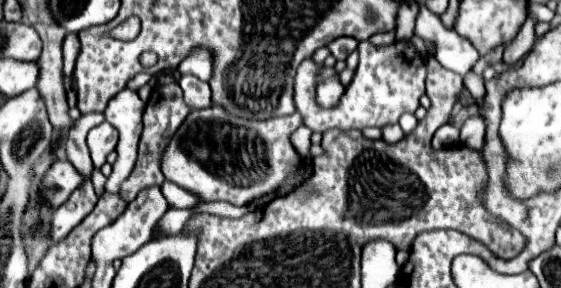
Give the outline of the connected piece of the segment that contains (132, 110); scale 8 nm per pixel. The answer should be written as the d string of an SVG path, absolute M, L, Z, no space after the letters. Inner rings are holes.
M124 88L108 102L108 108L104 110L106 122L110 122L120 132L120 140L116 146L118 160L114 162L114 170L106 182L106 192L110 194L120 192L120 184L130 176L134 168L138 140L142 134L144 106L146 104L142 102L136 90Z

